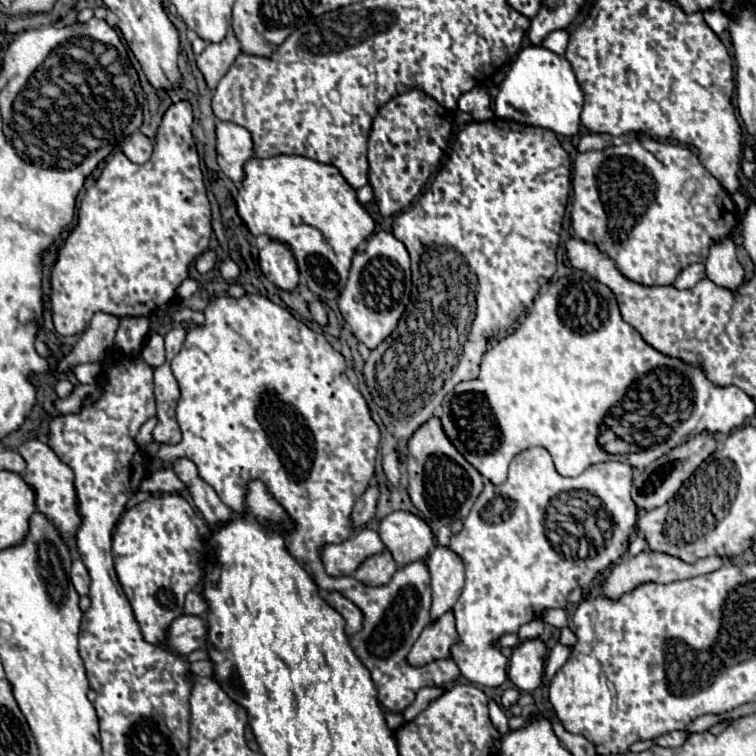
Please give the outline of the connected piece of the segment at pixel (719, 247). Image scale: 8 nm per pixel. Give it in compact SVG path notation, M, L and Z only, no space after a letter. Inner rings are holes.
M731 241L713 245L709 259L705 263L705 269L707 269L707 279L711 279L715 285L723 289L737 291L745 281L745 271L737 261L735 243Z

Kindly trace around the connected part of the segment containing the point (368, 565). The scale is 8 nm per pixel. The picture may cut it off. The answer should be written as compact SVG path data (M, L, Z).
M385 551L381 555L375 555L371 559L367 559L357 571L355 571L355 579L361 581L367 587L379 587L379 585L387 585L393 577L393 573L397 571L397 563L393 561L391 553Z

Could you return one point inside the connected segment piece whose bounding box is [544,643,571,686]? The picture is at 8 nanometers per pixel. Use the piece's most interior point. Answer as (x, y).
(559, 654)

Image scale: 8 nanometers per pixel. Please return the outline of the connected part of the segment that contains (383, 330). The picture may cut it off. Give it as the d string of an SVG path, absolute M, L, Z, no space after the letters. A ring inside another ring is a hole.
M377 231L355 253L349 271L349 281L343 293L339 295L337 305L343 319L351 325L351 331L357 341L367 345L369 349L375 349L397 327L397 321L401 319L405 305L409 303L409 293L411 271L409 253L405 245L401 245L401 241L397 241L391 233Z

